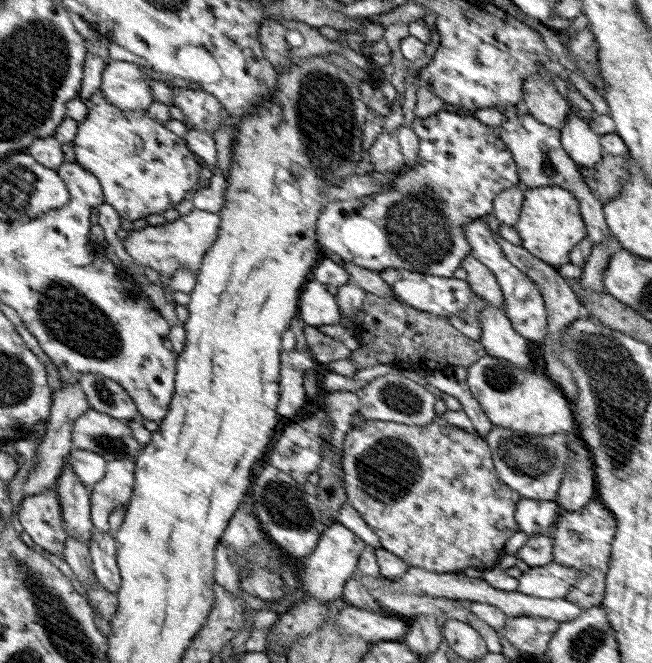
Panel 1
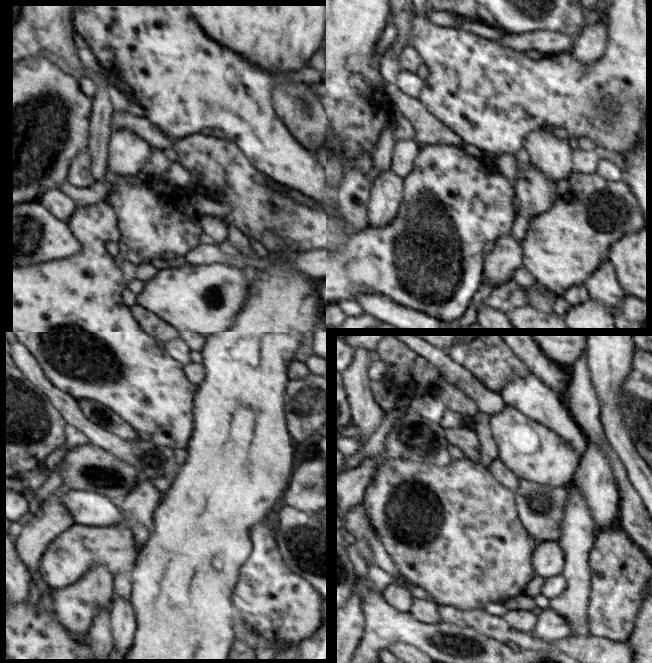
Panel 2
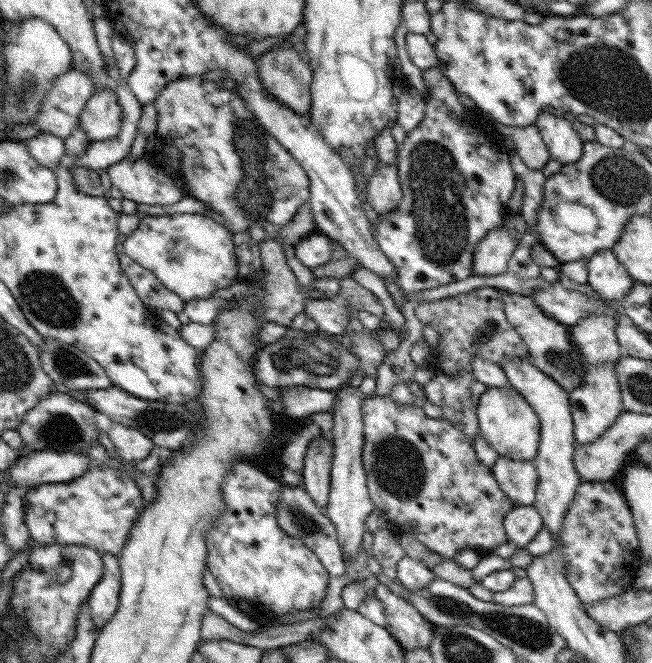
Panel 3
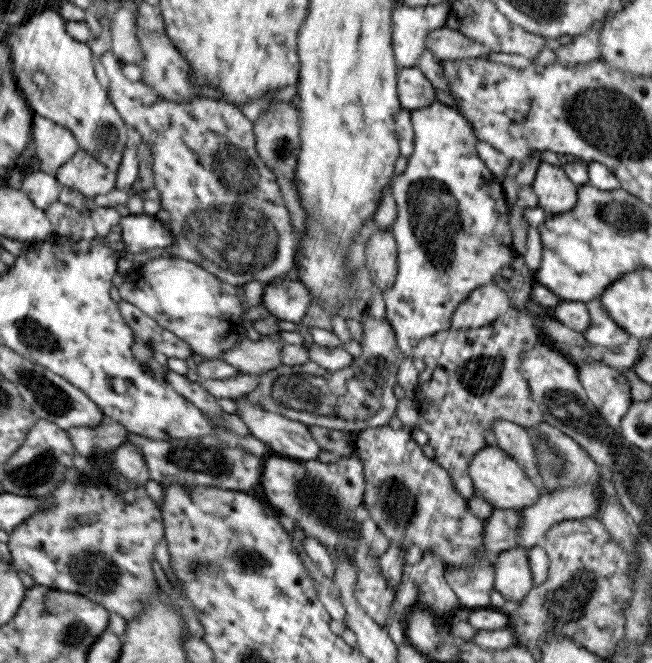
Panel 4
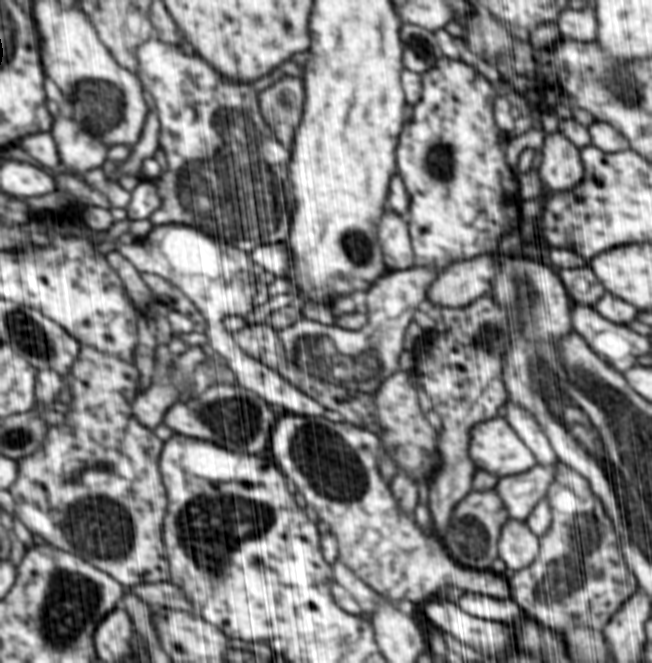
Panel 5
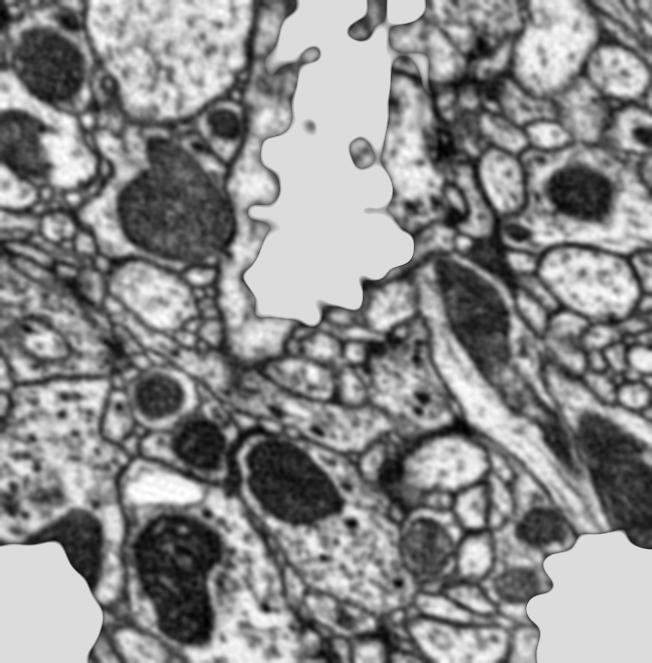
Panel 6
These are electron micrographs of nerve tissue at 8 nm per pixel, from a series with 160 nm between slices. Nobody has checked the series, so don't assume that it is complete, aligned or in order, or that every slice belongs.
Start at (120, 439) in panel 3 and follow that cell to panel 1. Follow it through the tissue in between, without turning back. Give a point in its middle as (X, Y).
(116, 489)

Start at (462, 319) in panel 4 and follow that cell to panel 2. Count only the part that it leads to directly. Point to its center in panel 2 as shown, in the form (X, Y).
(499, 267)

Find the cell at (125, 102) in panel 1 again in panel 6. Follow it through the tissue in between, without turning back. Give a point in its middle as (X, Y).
(10, 192)

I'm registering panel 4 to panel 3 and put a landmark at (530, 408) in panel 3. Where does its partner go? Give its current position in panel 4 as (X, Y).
(526, 447)

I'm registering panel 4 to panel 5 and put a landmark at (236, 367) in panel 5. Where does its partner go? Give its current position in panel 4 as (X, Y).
(232, 407)

